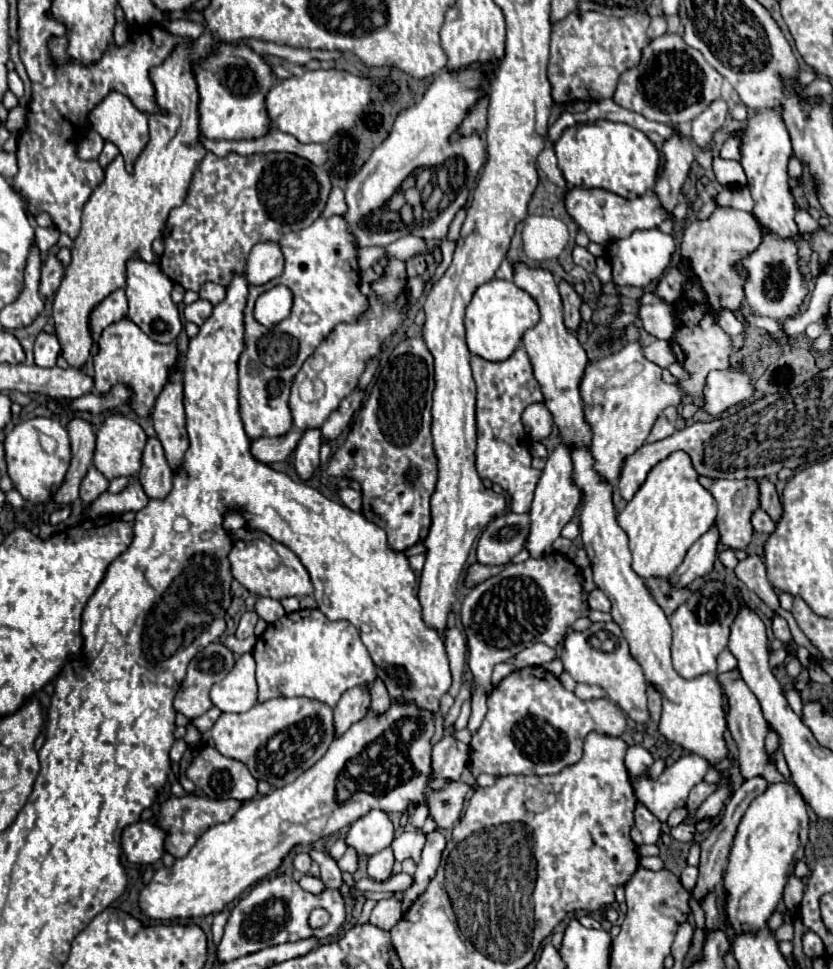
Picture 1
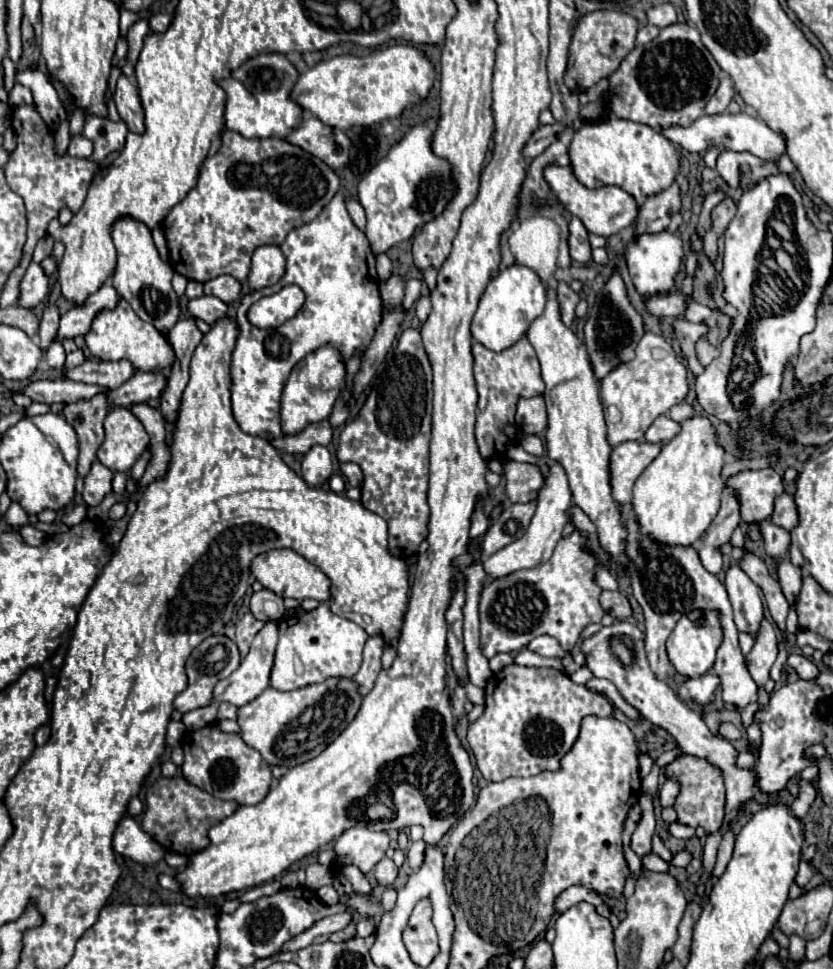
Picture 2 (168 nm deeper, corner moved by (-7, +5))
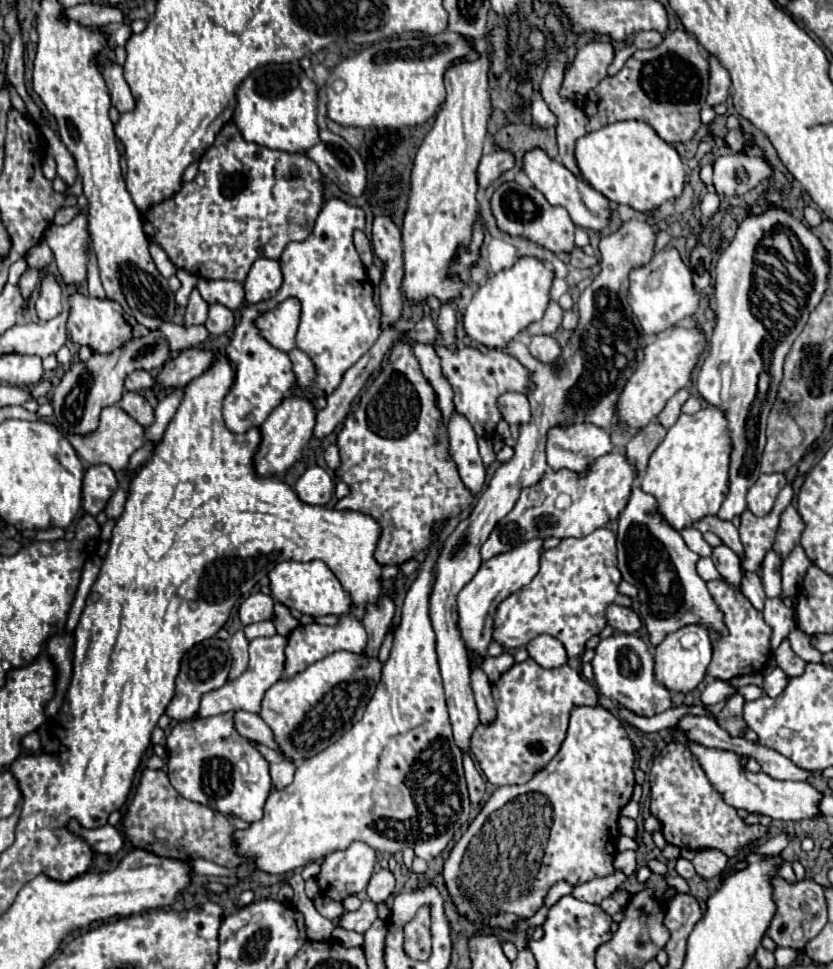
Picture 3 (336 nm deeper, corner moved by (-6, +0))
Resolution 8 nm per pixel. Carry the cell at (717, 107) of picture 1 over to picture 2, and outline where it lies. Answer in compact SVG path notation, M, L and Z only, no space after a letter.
M723 77L721 79L721 85L719 85L719 89L717 89L717 93L711 97L711 101L707 103L707 107L705 107L705 113L707 115L717 115L717 113L725 113L727 111L727 107L729 107L729 103L731 103L731 99L733 99L733 81L731 81L731 77Z

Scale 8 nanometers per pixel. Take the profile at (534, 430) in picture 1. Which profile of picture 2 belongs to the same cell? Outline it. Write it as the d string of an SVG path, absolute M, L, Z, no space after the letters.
M543 397L521 399L517 403L517 423L519 427L529 433L541 433L547 429L547 407Z

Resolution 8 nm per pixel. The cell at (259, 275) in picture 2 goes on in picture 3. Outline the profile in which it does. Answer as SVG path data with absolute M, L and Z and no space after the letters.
M258 258L244 280L246 302L256 304L262 300L270 300L282 286L282 272L278 260Z

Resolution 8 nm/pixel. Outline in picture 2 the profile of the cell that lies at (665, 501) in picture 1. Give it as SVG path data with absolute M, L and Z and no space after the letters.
M691 417L683 421L681 431L667 445L663 445L661 453L641 473L633 487L633 513L635 519L639 521L639 531L659 545L691 547L705 533L705 529L711 525L719 511L719 501L723 493L721 467L723 467L723 447L717 445L717 437L713 433L709 419Z

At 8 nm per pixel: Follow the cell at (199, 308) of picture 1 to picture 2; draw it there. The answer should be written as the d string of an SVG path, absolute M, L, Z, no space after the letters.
M207 295L197 297L197 299L191 299L189 305L187 305L187 309L189 309L189 315L191 317L203 319L209 325L213 325L219 317L223 317L227 313L227 305L221 299L207 297Z

